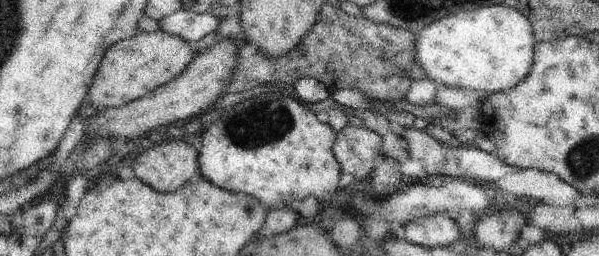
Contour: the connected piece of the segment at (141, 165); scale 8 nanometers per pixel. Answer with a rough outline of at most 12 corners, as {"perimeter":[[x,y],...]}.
{"perimeter":[[160,142],[133,161],[141,181],[161,193],[199,176],[197,148]]}

